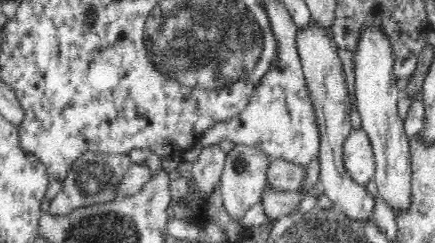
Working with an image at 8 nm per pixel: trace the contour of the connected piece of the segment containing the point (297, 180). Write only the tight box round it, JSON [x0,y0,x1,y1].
[267,159,307,194]

